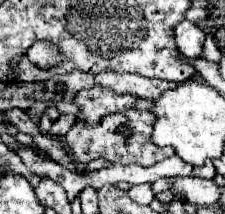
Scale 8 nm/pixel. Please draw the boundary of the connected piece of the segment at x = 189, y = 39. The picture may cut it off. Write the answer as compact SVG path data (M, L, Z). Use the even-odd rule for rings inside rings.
M183 20L173 28L173 32L175 32L177 50L181 54L185 54L187 58L197 58L201 54L203 42L205 42L205 32L197 24Z

